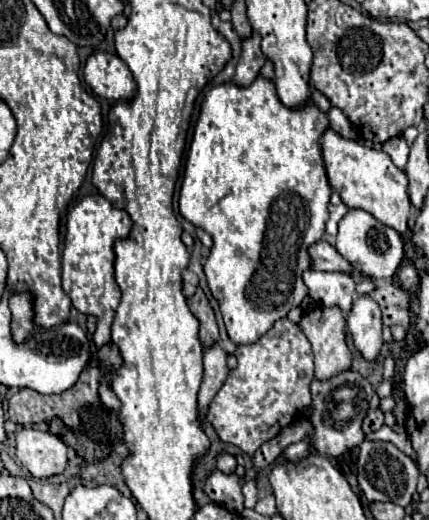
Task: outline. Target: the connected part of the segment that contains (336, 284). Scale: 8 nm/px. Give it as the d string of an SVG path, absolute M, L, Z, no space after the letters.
M304 271L304 283L310 289L310 297L324 307L338 307L344 315L352 309L356 281L350 275Z

